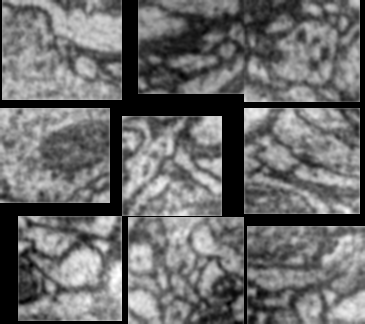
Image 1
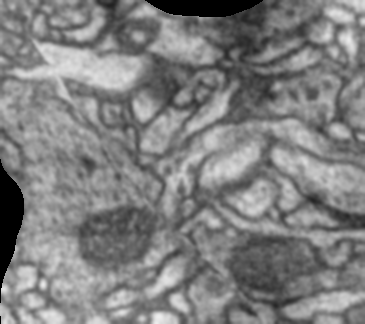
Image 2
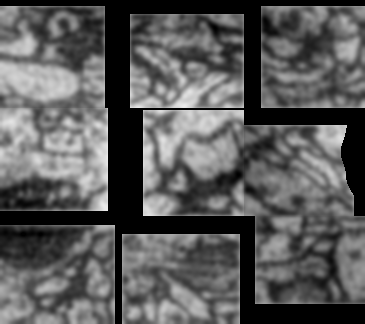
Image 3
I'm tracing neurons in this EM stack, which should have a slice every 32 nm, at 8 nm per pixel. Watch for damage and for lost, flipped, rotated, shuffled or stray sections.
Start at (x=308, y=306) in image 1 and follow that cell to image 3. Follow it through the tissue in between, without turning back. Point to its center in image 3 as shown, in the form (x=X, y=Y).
(x=260, y=289)

